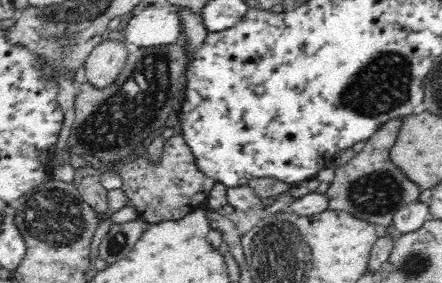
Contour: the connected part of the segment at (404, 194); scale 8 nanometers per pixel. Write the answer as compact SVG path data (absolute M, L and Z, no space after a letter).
M402 118L388 120L388 124L384 123L367 138L364 149L357 152L348 163L336 168L334 179L326 192L328 209L346 211L360 220L386 227L393 222L393 216L402 206L418 200L420 186L410 182L388 156L396 142L400 126Z

